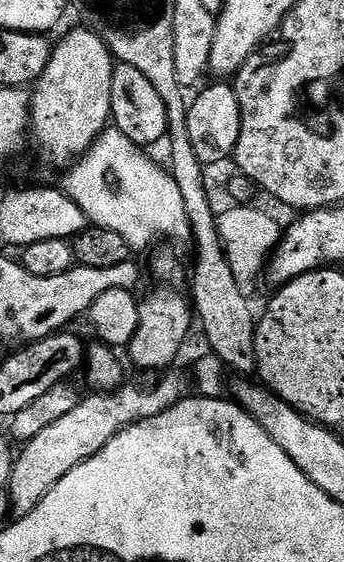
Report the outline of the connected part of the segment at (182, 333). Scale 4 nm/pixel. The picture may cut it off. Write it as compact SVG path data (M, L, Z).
M160 246L151 259L151 275L155 278L155 291L142 296L139 305L139 324L137 333L133 333L133 341L129 348L131 363L143 371L159 371L163 373L179 355L187 334L193 327L193 304L185 294L189 283L189 271L179 260L179 255L169 248Z

